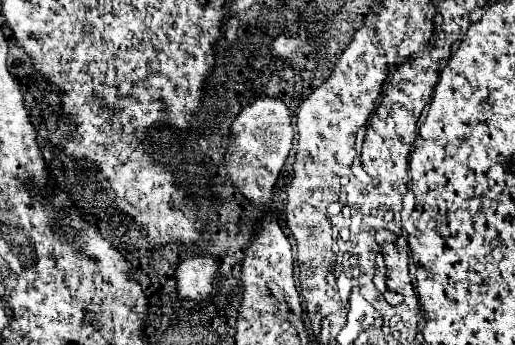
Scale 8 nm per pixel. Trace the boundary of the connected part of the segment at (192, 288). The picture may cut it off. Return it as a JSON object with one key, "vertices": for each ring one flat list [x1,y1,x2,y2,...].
{"vertices":[[196,255,188,257,178,265,176,281,178,281,178,295,182,299,204,301,214,285,218,275,218,261,210,255]]}

